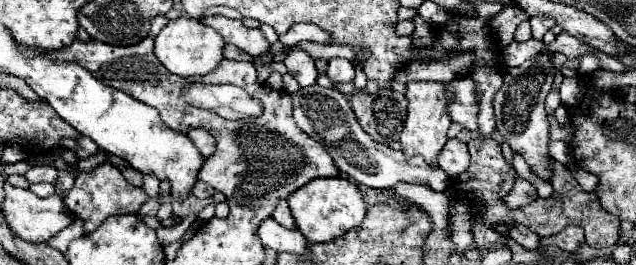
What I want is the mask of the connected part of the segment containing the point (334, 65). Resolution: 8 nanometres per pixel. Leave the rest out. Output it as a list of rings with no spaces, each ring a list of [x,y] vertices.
[[[330,59],[330,65],[328,65],[326,75],[330,77],[332,85],[348,83],[348,81],[354,79],[354,65],[348,59]]]

